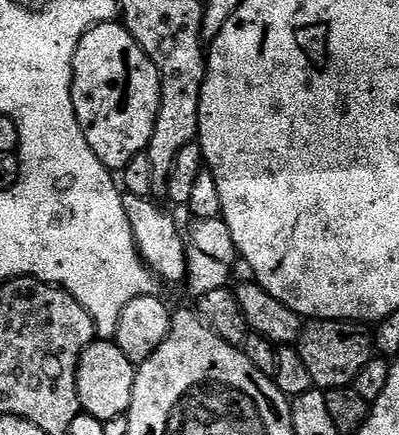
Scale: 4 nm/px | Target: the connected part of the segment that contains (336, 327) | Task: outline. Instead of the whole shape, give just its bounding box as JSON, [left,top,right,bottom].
[298,320,375,391]

